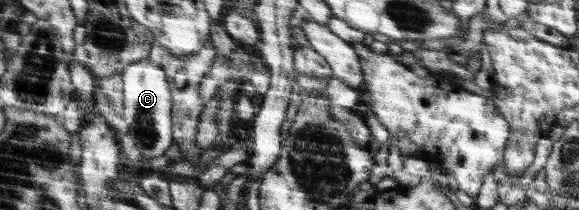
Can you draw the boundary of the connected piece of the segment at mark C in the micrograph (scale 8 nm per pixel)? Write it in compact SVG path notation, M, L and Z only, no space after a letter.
M147 57L128 65L120 75L124 94L122 117L129 127L129 136L141 150L143 160L163 155L172 144L173 124L172 98L164 68Z

